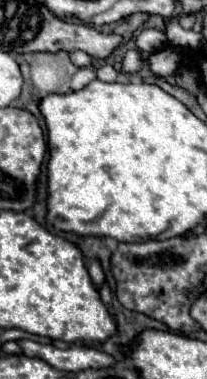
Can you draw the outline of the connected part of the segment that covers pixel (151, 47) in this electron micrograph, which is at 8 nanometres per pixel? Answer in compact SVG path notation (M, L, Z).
M143 29L136 38L136 46L144 52L155 53L161 50L167 43L165 33L157 29Z

